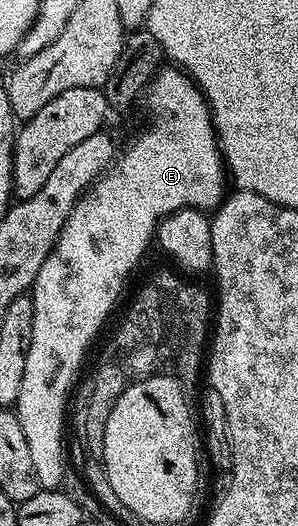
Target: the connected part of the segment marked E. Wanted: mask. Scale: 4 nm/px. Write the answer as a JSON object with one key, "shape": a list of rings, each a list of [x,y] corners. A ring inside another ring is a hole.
{"shape":[[[173,65],[163,66],[145,92],[145,103],[146,111],[150,114],[146,128],[78,200],[66,219],[52,253],[48,253],[44,265],[40,265],[40,273],[32,288],[32,345],[28,345],[28,361],[24,364],[24,382],[20,385],[16,414],[20,429],[24,429],[24,437],[28,441],[32,465],[36,468],[36,481],[42,489],[58,489],[63,486],[62,478],[66,475],[66,443],[62,440],[62,430],[68,427],[66,398],[70,395],[70,386],[82,367],[82,358],[85,357],[90,342],[97,337],[98,330],[113,313],[126,278],[145,257],[150,242],[155,242],[159,222],[185,207],[197,207],[200,211],[209,212],[217,208],[228,191],[228,168],[218,145],[214,116],[210,113],[210,106],[206,104],[205,94],[194,84],[194,80]]]}

